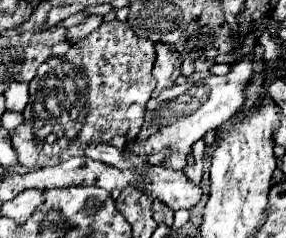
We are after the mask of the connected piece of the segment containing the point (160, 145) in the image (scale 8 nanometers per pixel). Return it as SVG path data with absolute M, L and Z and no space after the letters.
M251 55L237 61L231 71L223 77L207 77L199 83L175 85L161 91L161 95L147 101L145 123L135 137L135 147L125 149L125 155L143 155L149 165L163 165L169 169L185 169L189 165L189 155L193 153L195 141L199 141L207 131L219 127L229 117L233 117L243 101L245 87L253 75Z

